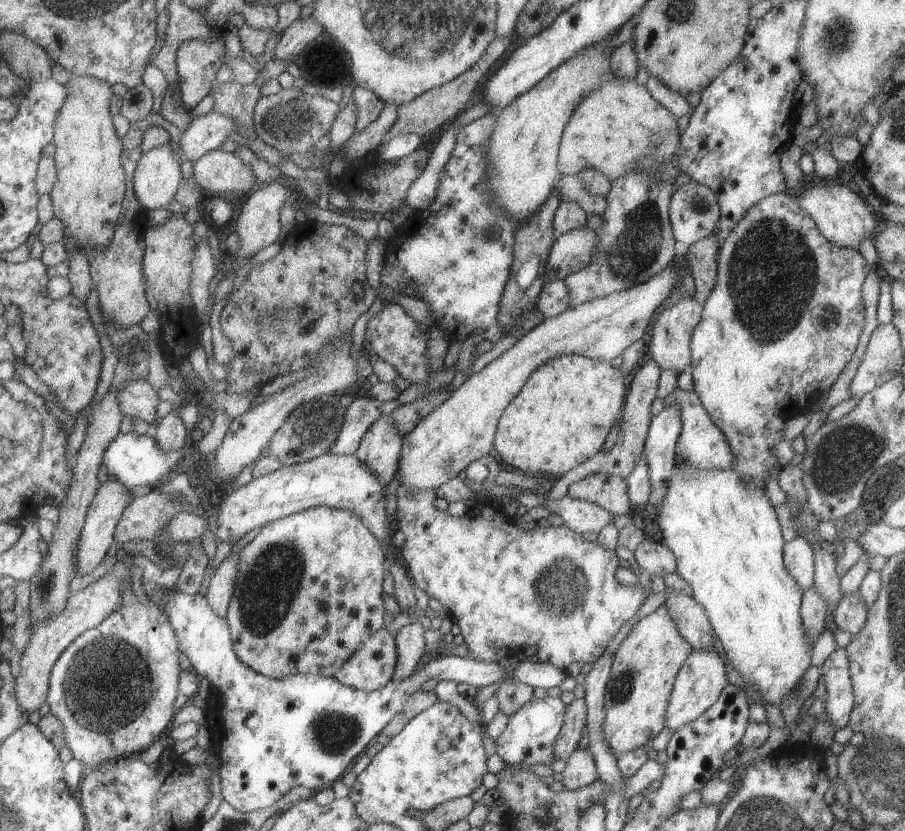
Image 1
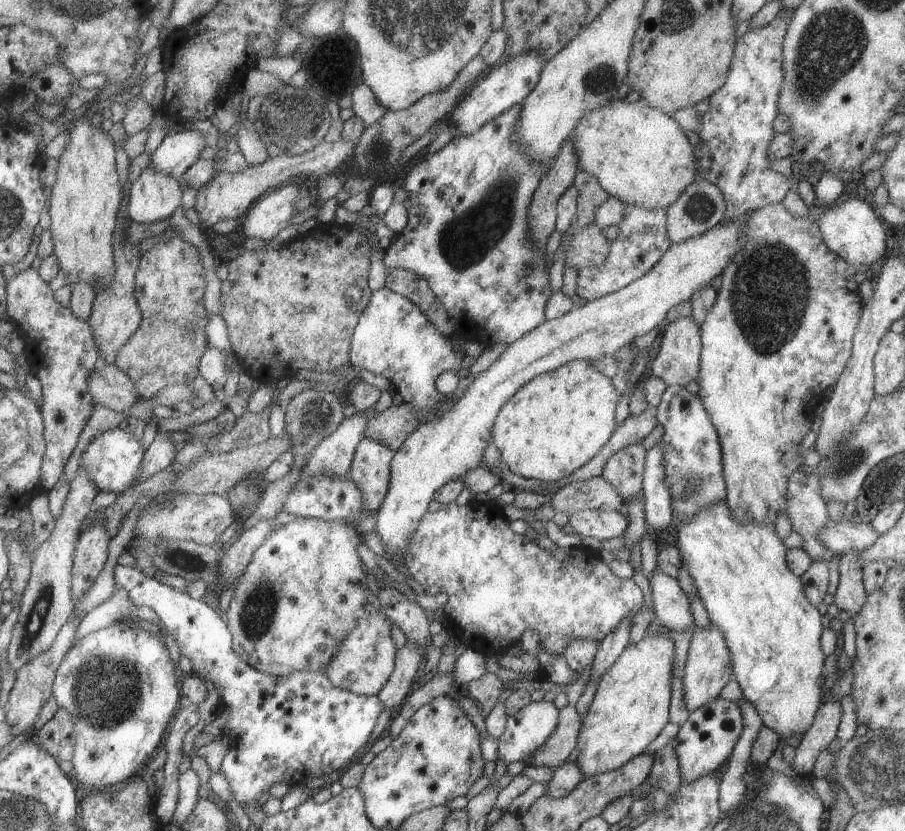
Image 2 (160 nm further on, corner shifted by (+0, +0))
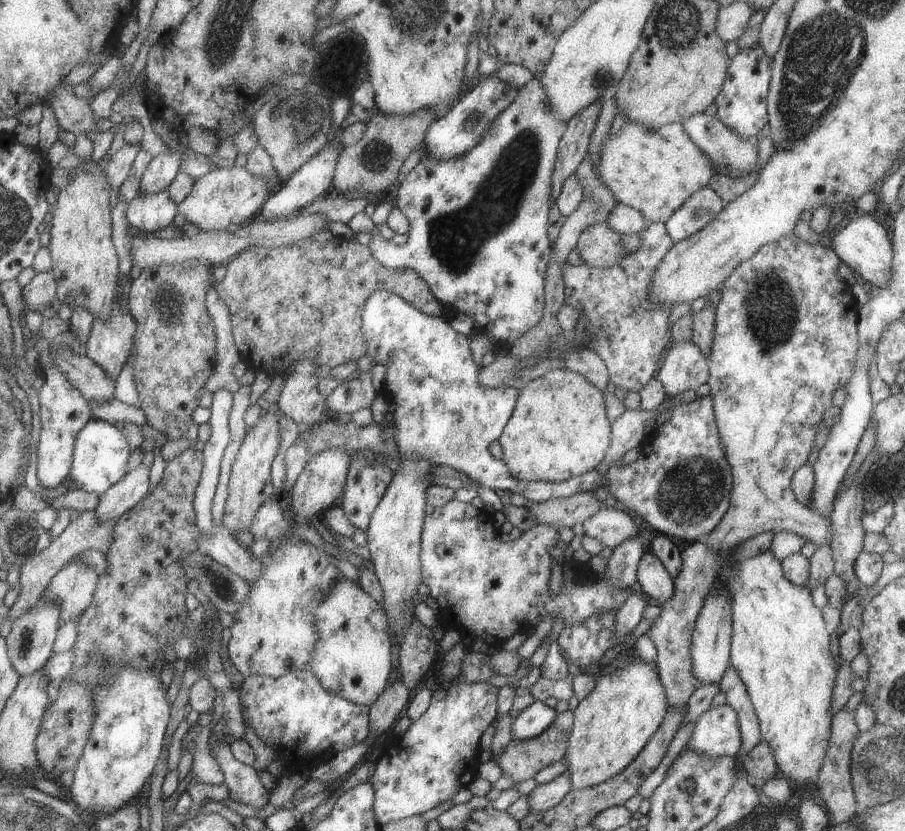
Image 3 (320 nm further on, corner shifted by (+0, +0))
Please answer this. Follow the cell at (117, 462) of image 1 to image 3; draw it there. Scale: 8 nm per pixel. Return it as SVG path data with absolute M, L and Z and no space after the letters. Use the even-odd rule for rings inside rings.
M92 419L76 437L75 461L72 463L70 477L76 482L78 489L101 495L125 476L126 464L131 452L123 434L113 423Z

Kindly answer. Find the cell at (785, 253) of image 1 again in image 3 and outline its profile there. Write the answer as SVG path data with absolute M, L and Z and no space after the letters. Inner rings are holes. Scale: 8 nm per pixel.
M794 234L782 237L779 241L764 245L754 256L751 256L746 262L739 264L734 272L723 282L719 304L715 306L715 329L714 338L711 346L711 353L708 357L709 360L709 379L710 385L709 395L713 400L713 407L715 412L715 419L719 430L720 442L722 443L724 452L726 453L728 462L731 466L731 473L733 476L733 485L731 488L731 501L726 514L718 523L715 530L707 535L706 546L713 550L714 553L721 555L727 561L720 567L717 578L713 582L711 589L705 596L702 608L700 609L698 618L695 622L693 635L691 638L691 659L693 660L693 673L696 678L699 678L703 684L720 682L726 669L731 666L731 638L732 638L732 609L731 609L731 594L727 589L729 578L733 575L733 567L736 560L732 560L729 553L744 541L754 538L757 534L762 532L786 531L789 533L799 534L800 536L809 538L810 542L814 542L818 547L828 545L831 541L831 520L829 517L822 516L810 507L798 502L795 498L793 488L791 487L791 478L796 469L802 466L808 460L808 454L813 451L814 440L823 427L824 412L833 406L832 396L838 388L846 387L852 373L855 369L857 361L857 352L859 351L859 336L857 333L857 324L859 319L859 306L856 302L856 297L852 294L851 286L844 282L836 274L838 263L840 262L839 256L832 250L822 248L822 244L806 244L798 239Z

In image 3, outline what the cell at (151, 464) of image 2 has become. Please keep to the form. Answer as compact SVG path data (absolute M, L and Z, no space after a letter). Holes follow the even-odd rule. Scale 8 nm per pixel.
M140 465L99 495L98 506L92 511L97 522L107 523L134 508L150 489L148 485L149 471L150 468Z

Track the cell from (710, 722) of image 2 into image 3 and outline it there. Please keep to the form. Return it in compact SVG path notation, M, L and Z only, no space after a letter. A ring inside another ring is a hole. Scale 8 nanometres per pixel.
M730 706L710 707L698 716L688 747L711 757L741 754L742 741L736 711Z

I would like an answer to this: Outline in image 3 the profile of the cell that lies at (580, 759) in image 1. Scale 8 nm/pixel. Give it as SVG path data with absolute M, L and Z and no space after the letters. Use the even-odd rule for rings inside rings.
M567 770L550 782L537 784L527 798L530 813L540 814L550 810L571 790L571 780Z

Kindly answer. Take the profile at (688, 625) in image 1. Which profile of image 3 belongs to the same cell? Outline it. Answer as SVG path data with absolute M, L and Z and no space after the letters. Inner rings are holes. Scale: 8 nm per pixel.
M650 550L646 551L637 566L636 580L641 590L661 606L675 591L673 578L664 568L663 562Z

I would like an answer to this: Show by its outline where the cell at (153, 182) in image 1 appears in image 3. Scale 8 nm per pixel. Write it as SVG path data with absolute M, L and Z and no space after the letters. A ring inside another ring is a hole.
M167 190L146 194L140 192L127 204L127 219L132 230L145 232L150 237L158 230L173 224L179 206Z

